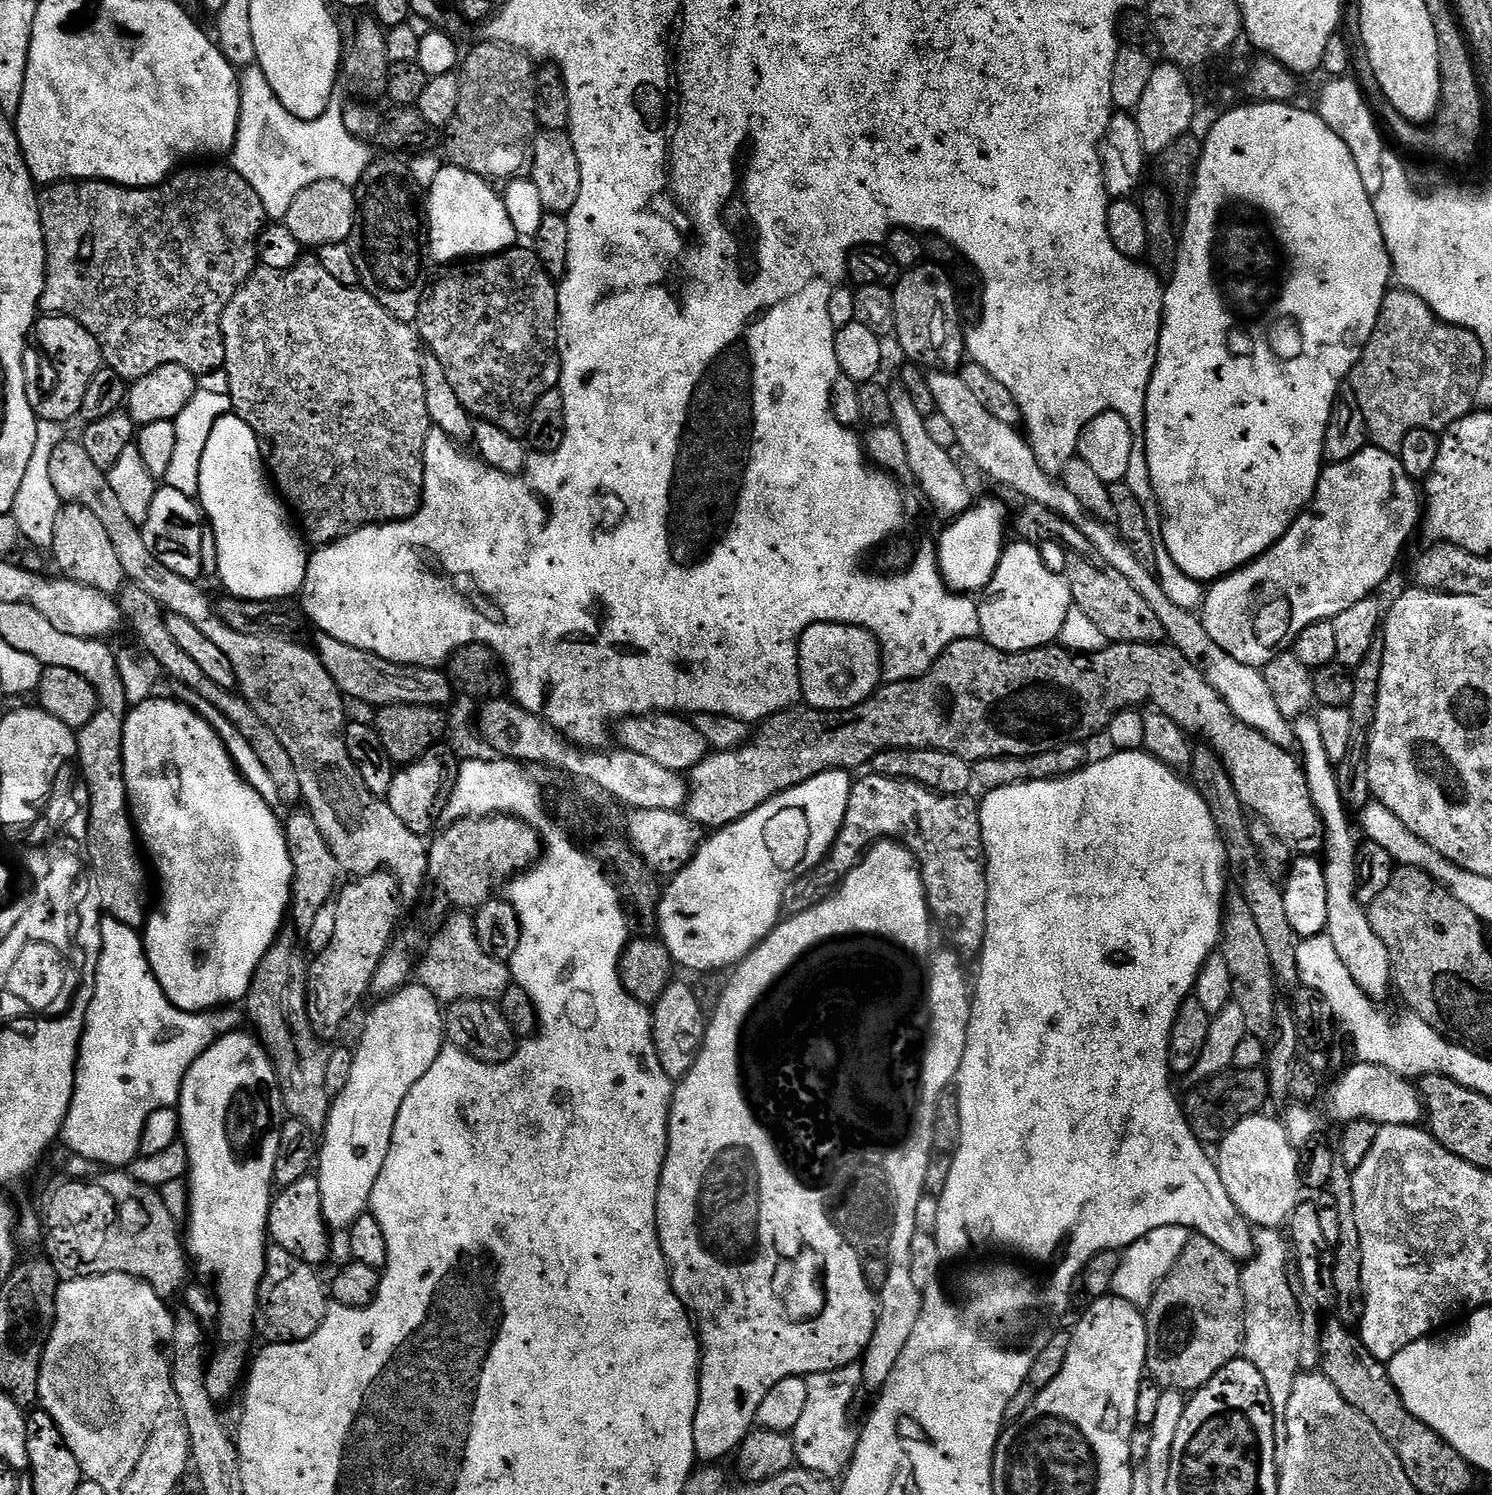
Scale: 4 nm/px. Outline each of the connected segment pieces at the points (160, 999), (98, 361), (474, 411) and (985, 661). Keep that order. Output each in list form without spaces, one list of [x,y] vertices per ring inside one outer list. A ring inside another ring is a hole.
[[[105,915],[100,922],[102,946],[98,966],[102,968],[102,982],[110,982],[110,988],[118,988],[118,1000],[138,1000],[144,1020],[158,1026],[158,1036],[172,1038],[215,1038],[228,1032],[235,1032],[241,1027],[242,1012],[236,1006],[221,1006],[215,1010],[201,1012],[184,1012],[171,1004],[154,978],[148,955],[144,953],[144,938],[137,929],[126,926],[113,916]],[[240,1011],[240,1012],[239,1012]]]
[[[44,314],[37,319],[34,325],[34,340],[40,343],[40,348],[52,359],[56,367],[56,385],[52,393],[44,400],[44,405],[39,405],[38,416],[40,420],[49,420],[67,425],[68,420],[77,419],[82,410],[82,398],[86,398],[86,390],[94,379],[94,374],[102,366],[102,353],[96,336],[86,330],[74,318]]]
[[[513,246],[504,252],[498,252],[494,256],[473,259],[471,262],[460,262],[455,266],[448,266],[436,280],[436,285],[427,289],[424,301],[420,303],[420,313],[415,322],[418,335],[426,345],[427,351],[442,362],[442,370],[446,370],[446,378],[450,378],[450,386],[454,386],[454,394],[458,394],[462,406],[474,418],[490,422],[502,430],[506,430],[512,436],[520,436],[527,433],[528,416],[534,410],[534,402],[542,398],[551,388],[557,387],[560,383],[560,293],[557,281],[538,262],[535,251],[531,247],[520,248]]]
[[[982,638],[959,640],[950,646],[946,646],[943,654],[930,665],[926,672],[923,672],[921,676],[917,676],[915,680],[903,680],[897,684],[884,684],[876,689],[876,692],[869,700],[862,702],[856,708],[847,708],[841,712],[823,712],[817,708],[807,706],[786,708],[782,712],[775,712],[774,715],[769,716],[767,720],[763,721],[757,727],[760,728],[757,732],[755,729],[751,739],[734,749],[733,752],[713,751],[702,762],[698,762],[698,766],[693,768],[690,773],[690,791],[688,793],[686,814],[691,820],[698,822],[701,828],[705,830],[719,830],[726,827],[727,824],[738,822],[746,814],[758,810],[758,806],[762,806],[767,800],[772,800],[778,794],[782,794],[786,790],[790,790],[810,778],[814,778],[818,774],[829,772],[835,768],[853,770],[852,768],[860,768],[863,764],[864,767],[871,765],[873,758],[879,752],[884,752],[888,748],[933,748],[934,750],[949,752],[950,754],[958,754],[958,758],[969,762],[975,762],[977,760],[1000,760],[1003,756],[1033,756],[1034,754],[1042,754],[1043,752],[1051,750],[1054,747],[1054,742],[1059,741],[1061,738],[1068,742],[1088,742],[1088,739],[1095,732],[1103,733],[1107,729],[1109,722],[1119,712],[1139,709],[1141,707],[1139,704],[1144,704],[1147,700],[1152,700],[1153,704],[1151,705],[1155,709],[1165,712],[1170,718],[1174,718],[1174,722],[1179,724],[1185,732],[1191,734],[1193,737],[1201,736],[1204,739],[1201,741],[1207,742],[1211,747],[1215,748],[1217,754],[1220,755],[1222,762],[1226,766],[1230,778],[1234,782],[1234,790],[1238,790],[1238,798],[1242,798],[1244,807],[1248,809],[1249,813],[1255,814],[1259,819],[1267,822],[1270,830],[1274,830],[1274,834],[1278,834],[1278,838],[1282,838],[1282,842],[1286,842],[1286,846],[1292,849],[1293,853],[1299,854],[1300,856],[1315,857],[1323,849],[1324,823],[1310,796],[1303,763],[1297,757],[1295,760],[1291,756],[1293,753],[1289,749],[1275,745],[1270,738],[1254,729],[1253,726],[1248,726],[1246,722],[1240,721],[1235,716],[1234,710],[1223,700],[1222,694],[1203,676],[1202,670],[1198,670],[1197,666],[1192,665],[1189,658],[1186,658],[1177,648],[1171,647],[1164,642],[1148,644],[1109,643],[1105,648],[1097,652],[1081,654],[1078,652],[1070,652],[1063,646],[1035,648],[1029,652],[1003,652],[994,646],[990,646]]]

